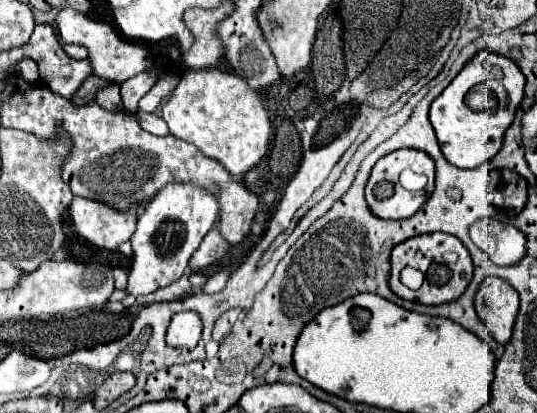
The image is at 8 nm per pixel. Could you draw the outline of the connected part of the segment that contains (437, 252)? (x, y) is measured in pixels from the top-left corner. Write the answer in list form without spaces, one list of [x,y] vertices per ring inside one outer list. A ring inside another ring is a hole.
[[[432,232],[432,234],[408,238],[392,250],[390,260],[392,260],[392,272],[390,272],[392,292],[404,300],[416,300],[416,302],[428,304],[428,306],[438,306],[438,304],[458,300],[472,280],[472,258],[470,258],[468,250],[464,248],[464,244],[456,236],[450,236],[446,232]],[[406,266],[412,266],[420,272],[426,272],[424,284],[418,290],[410,290],[400,282],[400,272]]]

